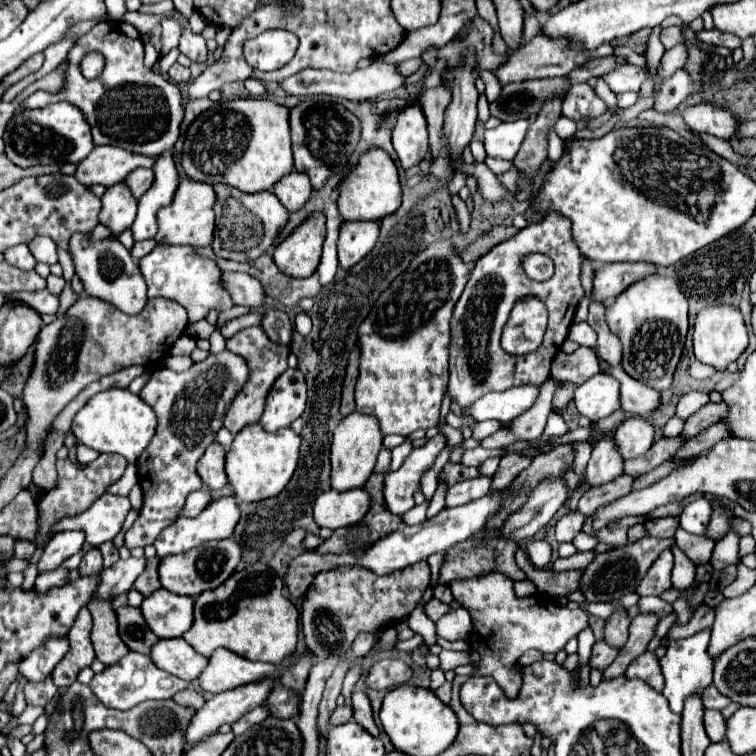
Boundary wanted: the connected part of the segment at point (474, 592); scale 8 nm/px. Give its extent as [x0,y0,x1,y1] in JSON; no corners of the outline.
[449,572,589,700]

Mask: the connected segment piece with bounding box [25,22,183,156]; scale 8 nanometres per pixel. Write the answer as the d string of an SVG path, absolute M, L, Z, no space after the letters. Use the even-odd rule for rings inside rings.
M101 22L89 34L85 34L81 40L75 42L75 46L71 48L71 52L67 56L67 64L69 64L69 68L67 68L65 86L57 94L51 94L51 92L45 92L45 90L33 92L25 100L27 108L43 108L43 106L47 106L51 102L59 102L59 100L71 102L85 114L85 118L91 126L91 134L93 134L95 144L111 144L111 146L119 146L119 148L139 152L139 154L145 154L145 156L159 156L177 142L179 124L183 120L181 90L175 84L171 84L169 80L165 80L165 78L153 74L149 68L145 68L145 64L143 64L143 42L141 42L141 34L137 30L133 30L131 36L127 36L117 22ZM89 50L97 50L105 56L105 70L95 80L83 78L81 70L79 70L81 56L85 56Z

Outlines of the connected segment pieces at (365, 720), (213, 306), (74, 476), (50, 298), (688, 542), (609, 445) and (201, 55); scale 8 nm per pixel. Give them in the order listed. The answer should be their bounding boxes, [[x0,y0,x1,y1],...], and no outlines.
[[351,692,379,736],[139,244,235,322],[35,454,125,544],[9,290,59,314],[675,527,715,566],[585,438,623,488],[167,12,207,64]]

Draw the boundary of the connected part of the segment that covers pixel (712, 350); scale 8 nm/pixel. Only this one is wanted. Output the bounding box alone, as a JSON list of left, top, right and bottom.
[693,306,747,372]

